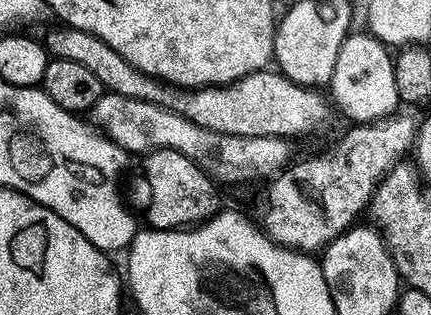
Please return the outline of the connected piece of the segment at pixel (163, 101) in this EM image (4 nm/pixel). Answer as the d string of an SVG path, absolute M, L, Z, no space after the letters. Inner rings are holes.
M60 24L58 28L49 30L45 36L45 48L51 57L74 59L89 67L89 71L101 79L106 92L129 95L129 99L141 99L145 103L157 103L209 131L227 133L229 136L291 139L297 133L313 132L315 127L325 124L333 114L328 98L318 88L291 82L280 71L271 73L270 68L258 69L256 73L245 75L231 85L180 89L133 67L133 63L121 59L121 55L117 55L109 43L97 39L97 35L75 29L72 25Z

